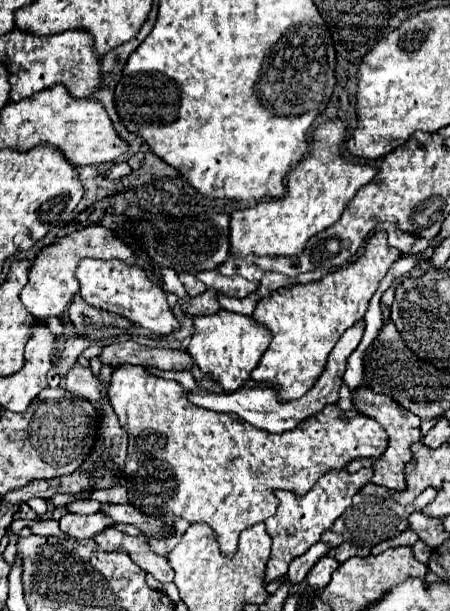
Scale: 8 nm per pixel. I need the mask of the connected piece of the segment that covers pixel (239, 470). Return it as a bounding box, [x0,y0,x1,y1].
[109,366,387,556]

